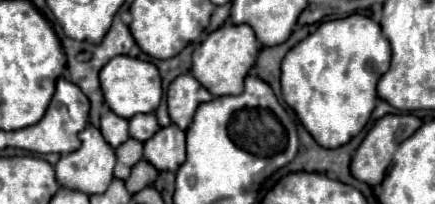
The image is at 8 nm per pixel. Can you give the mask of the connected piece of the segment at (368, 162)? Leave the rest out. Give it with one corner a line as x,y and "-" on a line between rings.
385,115
373,125
351,159
351,175
355,179
367,183
369,187
383,181
385,171
391,165
391,155
397,147
395,131
399,125
399,115

